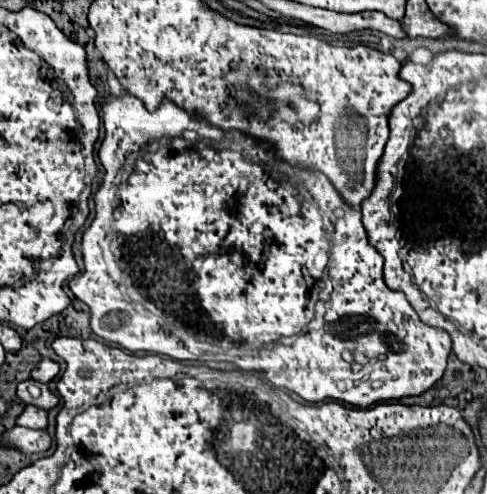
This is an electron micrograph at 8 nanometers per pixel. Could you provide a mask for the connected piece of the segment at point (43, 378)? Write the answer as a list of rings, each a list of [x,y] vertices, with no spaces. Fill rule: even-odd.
[[[42,359],[42,361],[36,365],[36,369],[32,369],[30,377],[32,377],[34,381],[48,383],[50,379],[56,377],[56,373],[58,373],[58,365],[56,365],[52,359]]]

